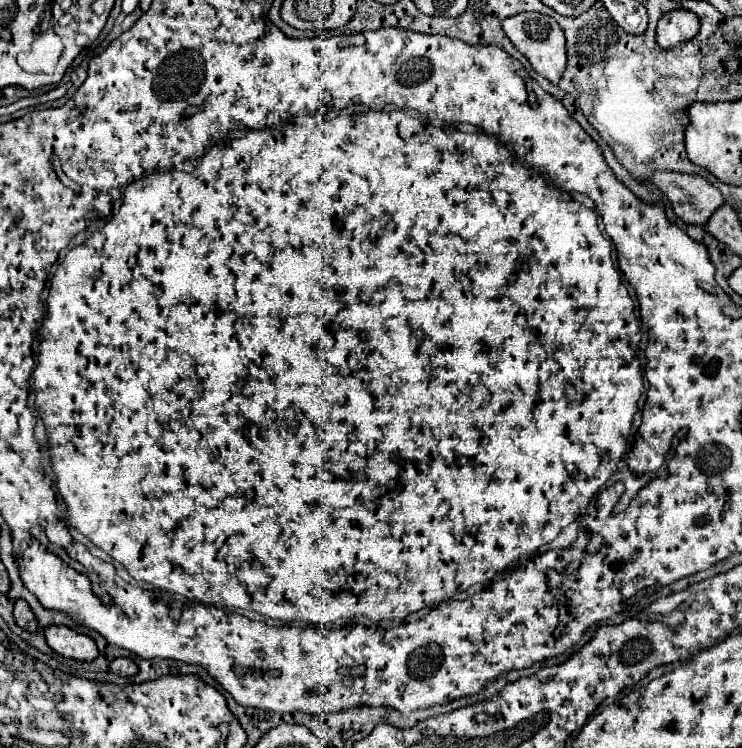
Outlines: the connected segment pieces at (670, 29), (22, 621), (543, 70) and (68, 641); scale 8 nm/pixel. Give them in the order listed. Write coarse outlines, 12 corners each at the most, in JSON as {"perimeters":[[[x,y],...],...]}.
{"perimeters":[[[667,11],[657,23],[657,45],[671,49],[699,33],[699,17]],[[15,601],[15,623],[29,633],[39,631],[25,601]],[[517,13],[503,31],[531,67],[559,85],[567,41],[555,19]],[[65,625],[45,627],[47,645],[75,661],[97,659],[91,637]]]}

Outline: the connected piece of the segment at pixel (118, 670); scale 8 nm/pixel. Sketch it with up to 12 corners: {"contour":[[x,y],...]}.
{"contour":[[115,659],[109,669],[121,677],[137,675],[131,659]]}

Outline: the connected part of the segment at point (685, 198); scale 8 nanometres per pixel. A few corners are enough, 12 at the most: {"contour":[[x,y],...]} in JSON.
{"contour":[[661,171],[651,183],[677,217],[705,225],[721,191],[693,173]]}

